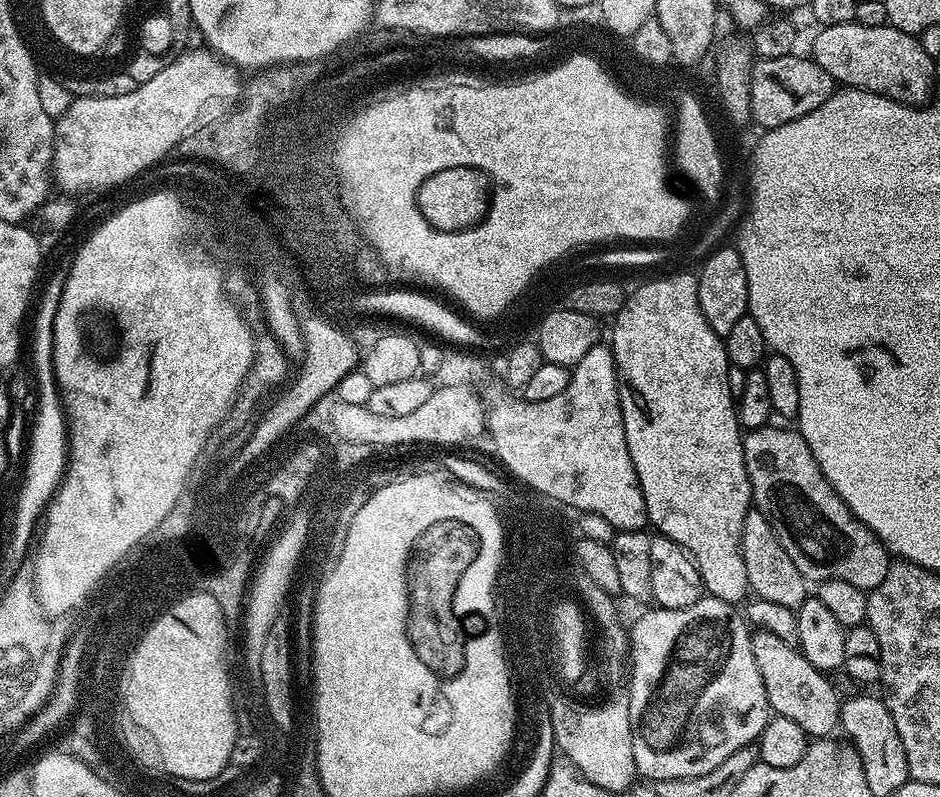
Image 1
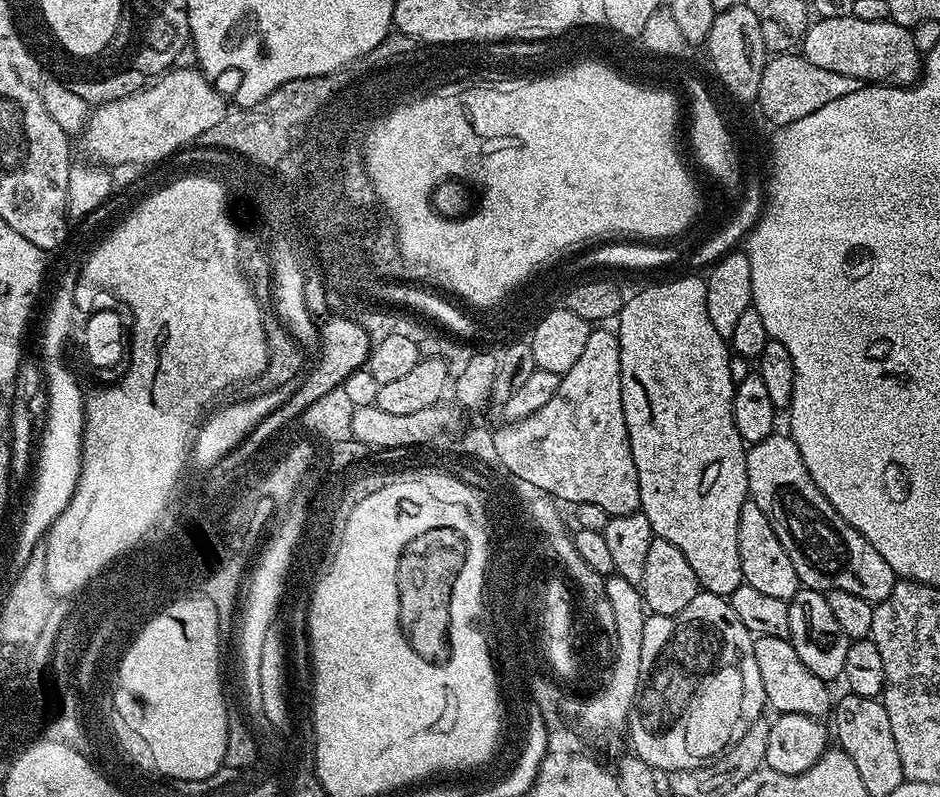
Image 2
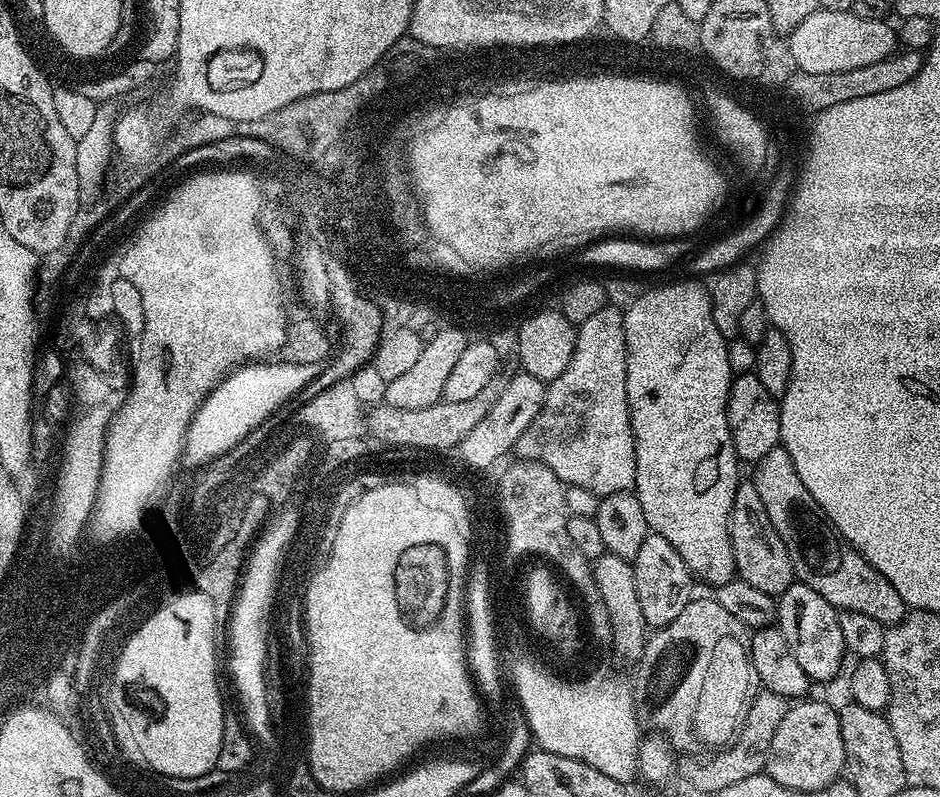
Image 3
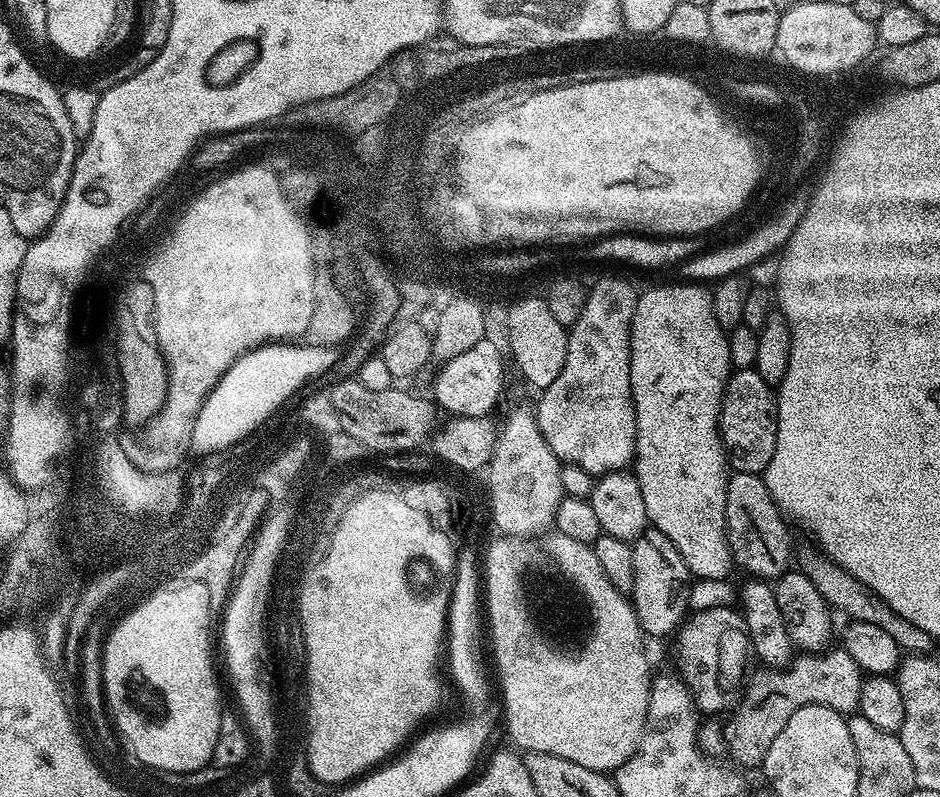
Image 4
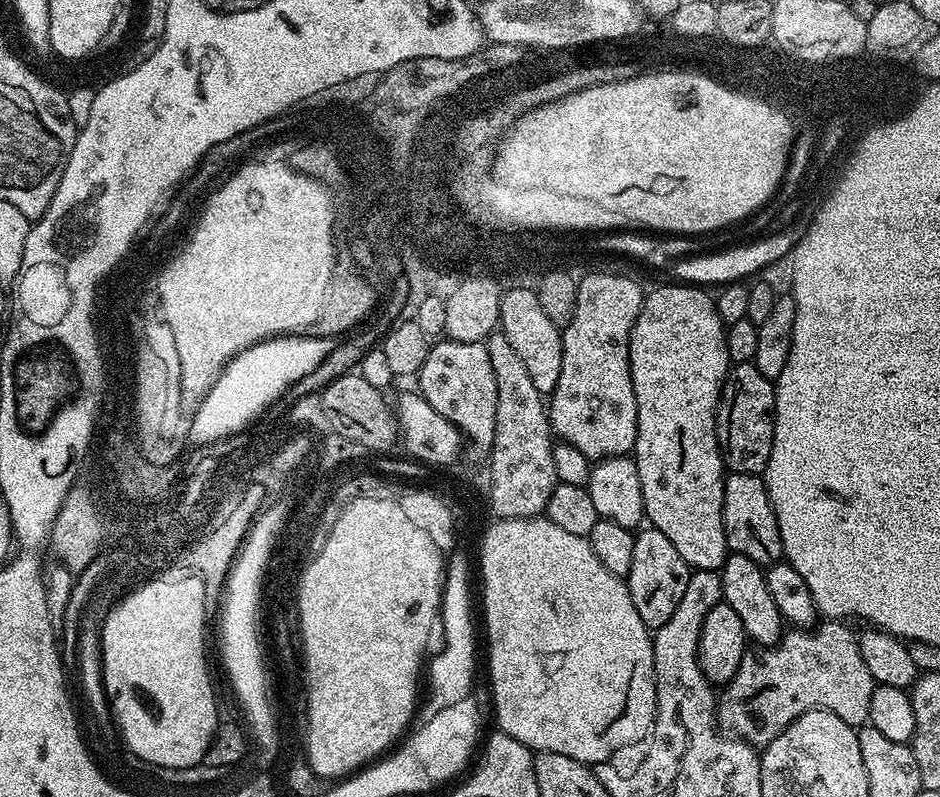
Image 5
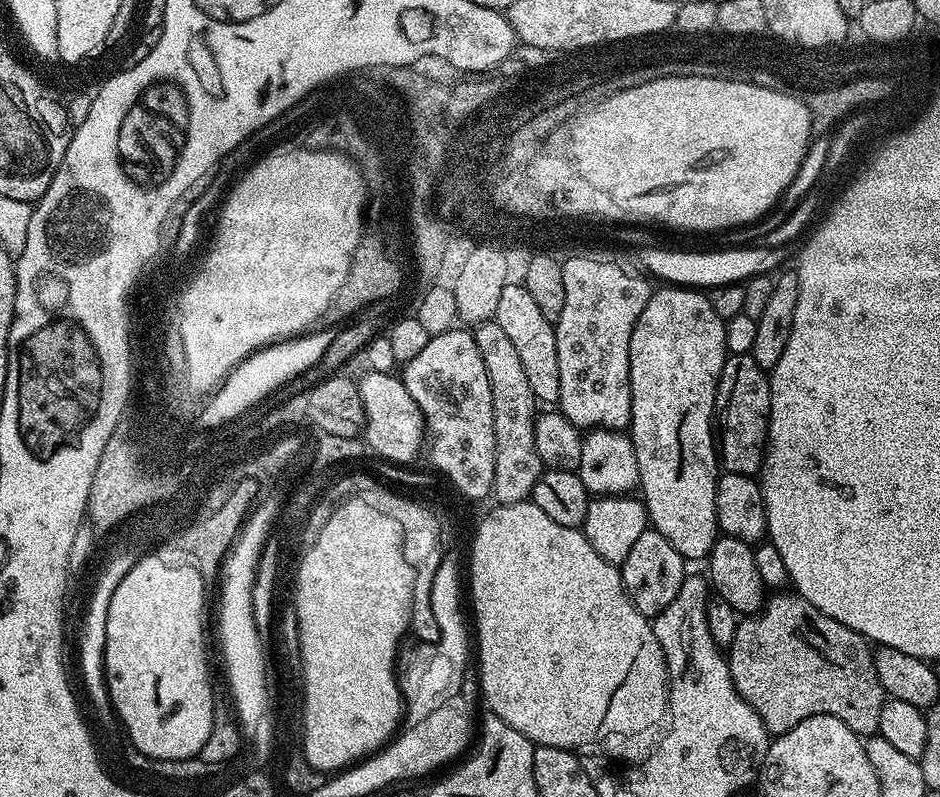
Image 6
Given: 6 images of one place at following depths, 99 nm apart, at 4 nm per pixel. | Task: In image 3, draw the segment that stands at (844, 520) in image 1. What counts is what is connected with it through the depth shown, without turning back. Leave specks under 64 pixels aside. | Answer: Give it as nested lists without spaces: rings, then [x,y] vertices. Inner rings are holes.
[[[778,446],[770,450],[766,458],[755,461],[754,468],[754,483],[762,497],[762,506],[766,506],[766,514],[770,514],[774,530],[778,530],[778,538],[786,542],[795,579],[810,586],[810,590],[818,590],[818,594],[837,610],[867,614],[885,626],[904,619],[906,605],[898,590],[894,590],[858,550],[840,539],[840,533],[828,523],[824,511],[816,506],[814,498],[810,498],[810,490],[802,486],[802,478],[798,478],[788,451]]]

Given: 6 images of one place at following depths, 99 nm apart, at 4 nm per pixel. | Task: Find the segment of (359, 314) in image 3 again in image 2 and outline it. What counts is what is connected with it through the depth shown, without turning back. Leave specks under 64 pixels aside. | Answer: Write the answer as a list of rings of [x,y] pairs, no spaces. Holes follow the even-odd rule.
[[[325,314],[320,318],[320,333],[322,334],[322,342],[320,343],[320,351],[316,356],[319,367],[316,369],[314,378],[306,378],[302,382],[304,388],[297,388],[295,393],[285,399],[284,404],[275,411],[275,416],[265,420],[256,435],[252,436],[252,440],[249,440],[248,444],[245,445],[245,448],[236,452],[234,460],[248,456],[249,453],[259,453],[258,445],[260,441],[264,441],[269,432],[278,429],[280,425],[291,424],[296,421],[311,403],[318,401],[323,395],[327,395],[335,388],[341,387],[346,382],[346,378],[350,378],[350,374],[354,374],[358,369],[367,365],[368,353],[372,351],[373,343],[368,338],[364,324],[354,322],[343,314],[337,314],[337,316]]]

